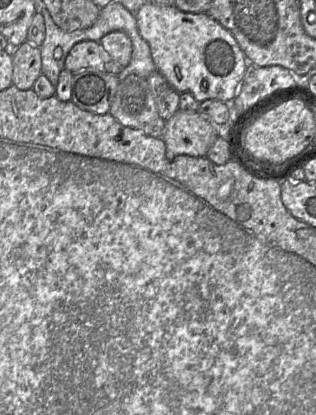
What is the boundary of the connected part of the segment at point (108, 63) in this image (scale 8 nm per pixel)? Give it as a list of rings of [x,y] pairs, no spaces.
[[[82,41],[75,44],[68,53],[64,66],[64,69],[73,74],[86,70],[118,75],[124,68],[110,57],[98,41]]]

